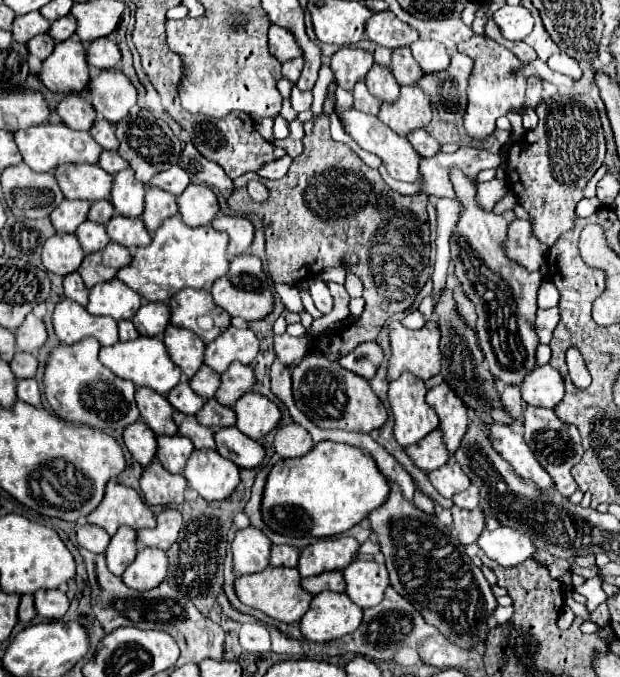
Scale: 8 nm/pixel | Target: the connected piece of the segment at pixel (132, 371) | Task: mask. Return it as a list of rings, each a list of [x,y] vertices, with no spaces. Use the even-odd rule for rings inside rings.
[[[138,337],[134,341],[118,341],[116,345],[100,349],[100,361],[118,377],[132,381],[136,387],[152,387],[162,395],[168,395],[180,383],[180,369],[170,363],[168,353],[164,351],[164,341],[158,337]]]

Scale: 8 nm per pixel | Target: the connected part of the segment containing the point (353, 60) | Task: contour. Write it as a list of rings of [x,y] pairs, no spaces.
[[[356,47],[338,49],[332,55],[332,63],[330,63],[336,83],[346,91],[352,91],[354,83],[358,79],[364,79],[372,65],[374,65],[374,55]]]

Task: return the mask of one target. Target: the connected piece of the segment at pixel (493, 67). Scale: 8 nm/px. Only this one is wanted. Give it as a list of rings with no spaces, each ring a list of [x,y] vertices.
[[[474,35],[472,39],[458,45],[458,53],[468,55],[474,61],[474,71],[470,75],[468,85],[468,107],[464,115],[464,129],[474,139],[486,139],[496,129],[496,119],[502,115],[508,115],[510,111],[522,111],[524,107],[524,91],[526,81],[531,75],[543,77],[543,80],[557,86],[573,87],[573,79],[561,73],[552,71],[546,62],[536,59],[532,63],[520,63],[516,55],[512,55],[502,45],[494,43],[494,39]]]

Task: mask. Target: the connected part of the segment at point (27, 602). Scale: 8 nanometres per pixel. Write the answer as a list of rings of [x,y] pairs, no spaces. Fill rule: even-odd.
[[[22,595],[20,609],[18,609],[18,619],[22,623],[30,623],[34,617],[36,617],[36,609],[34,609],[34,603],[32,603],[32,595]]]

